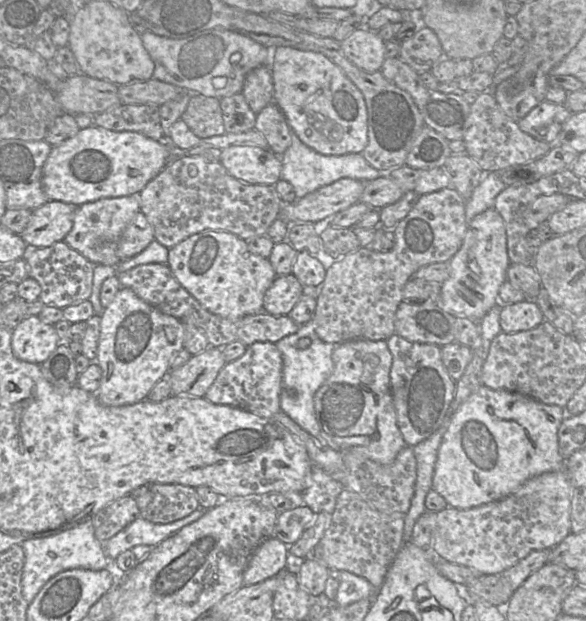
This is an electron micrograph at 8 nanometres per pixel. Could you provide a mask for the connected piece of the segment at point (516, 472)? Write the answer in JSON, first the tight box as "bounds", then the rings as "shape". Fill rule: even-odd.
{"bounds":[432,385,566,509],"shape":[[[481,385],[472,393],[452,415],[448,429],[443,435],[438,451],[438,458],[435,464],[432,489],[438,492],[448,503],[448,507],[458,509],[470,509],[490,502],[494,502],[507,497],[516,491],[528,479],[547,472],[554,472],[565,469],[566,460],[559,451],[558,429],[565,418],[564,409],[558,405],[544,404],[521,393],[507,390],[493,390],[485,385]]]}

